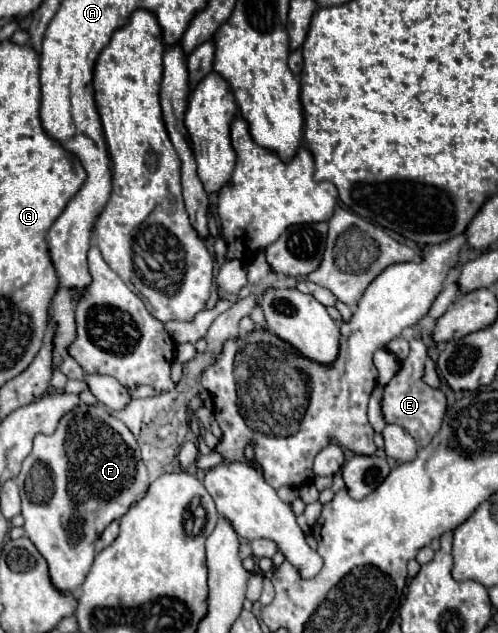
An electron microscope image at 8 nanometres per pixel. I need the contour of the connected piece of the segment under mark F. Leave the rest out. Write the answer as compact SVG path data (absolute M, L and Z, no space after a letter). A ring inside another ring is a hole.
M101 403L83 405L65 413L53 435L37 435L33 441L33 451L23 461L21 473L17 475L17 485L23 501L25 535L35 543L39 553L49 563L49 575L57 589L75 593L83 579L87 577L95 559L95 541L101 531L115 519L123 517L133 503L137 503L149 489L147 467L141 461L141 451L133 433L115 419Z

